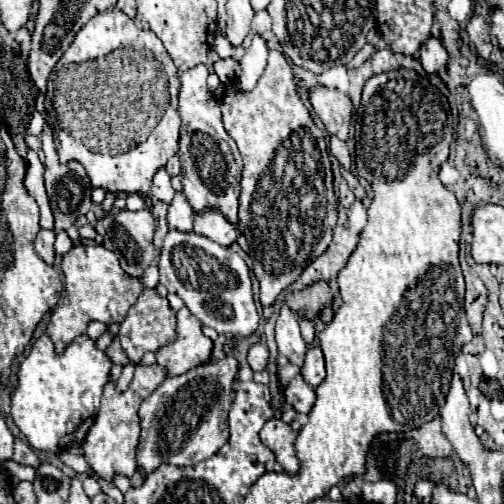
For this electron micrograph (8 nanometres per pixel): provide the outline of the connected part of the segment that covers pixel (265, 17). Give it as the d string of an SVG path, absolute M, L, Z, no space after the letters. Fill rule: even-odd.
M260 10L256 12L254 20L252 20L252 32L258 32L264 40L270 40L274 34L272 34L272 18L266 10Z

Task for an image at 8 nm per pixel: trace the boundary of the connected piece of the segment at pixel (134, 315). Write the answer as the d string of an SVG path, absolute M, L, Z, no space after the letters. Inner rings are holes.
M144 288L144 292L138 298L138 302L128 310L126 320L120 324L118 340L122 344L122 350L126 352L128 362L122 366L122 376L116 382L118 390L126 390L128 388L128 384L132 380L132 374L134 374L134 368L140 362L140 358L144 356L144 352L148 352L148 350L156 352L162 344L174 340L174 336L176 336L176 314L170 308L168 298L158 296L154 288Z

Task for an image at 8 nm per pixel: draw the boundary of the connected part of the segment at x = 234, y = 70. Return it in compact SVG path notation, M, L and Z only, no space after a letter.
M228 58L228 60L218 60L214 64L214 72L218 74L218 78L222 80L222 84L228 84L230 80L236 80L238 78L238 68L240 68L240 62Z

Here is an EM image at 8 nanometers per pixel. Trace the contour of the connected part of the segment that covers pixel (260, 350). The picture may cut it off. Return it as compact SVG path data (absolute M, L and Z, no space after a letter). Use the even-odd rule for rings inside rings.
M254 344L248 352L248 364L254 372L262 372L268 364L268 348L264 344Z

